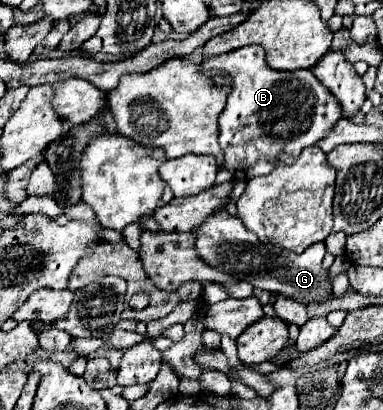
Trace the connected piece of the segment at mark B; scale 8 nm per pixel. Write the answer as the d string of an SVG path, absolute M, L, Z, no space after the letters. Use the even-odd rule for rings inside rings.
M243 46L215 56L205 60L201 68L213 72L215 84L231 84L233 88L219 116L219 144L225 152L225 170L229 170L235 180L267 176L279 162L293 164L303 148L315 146L343 118L341 104L311 70L273 70L267 66L261 46ZM221 70L229 76L221 76Z

